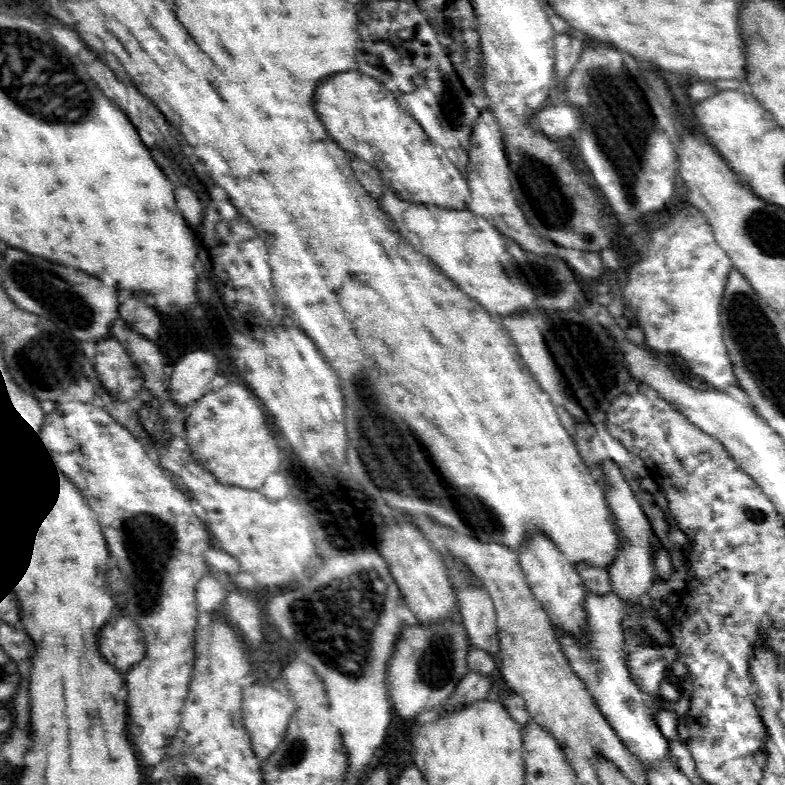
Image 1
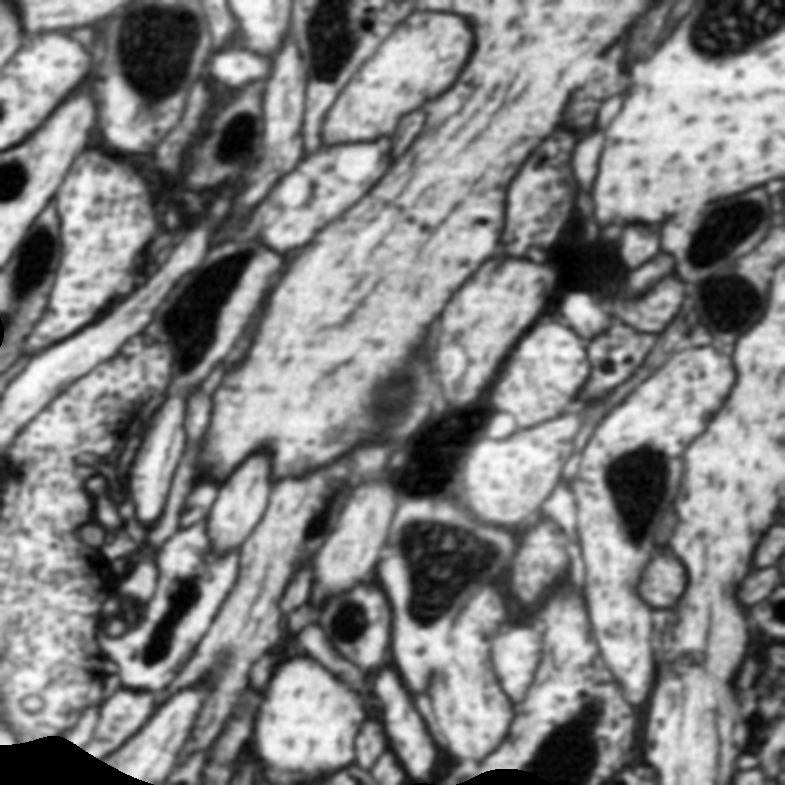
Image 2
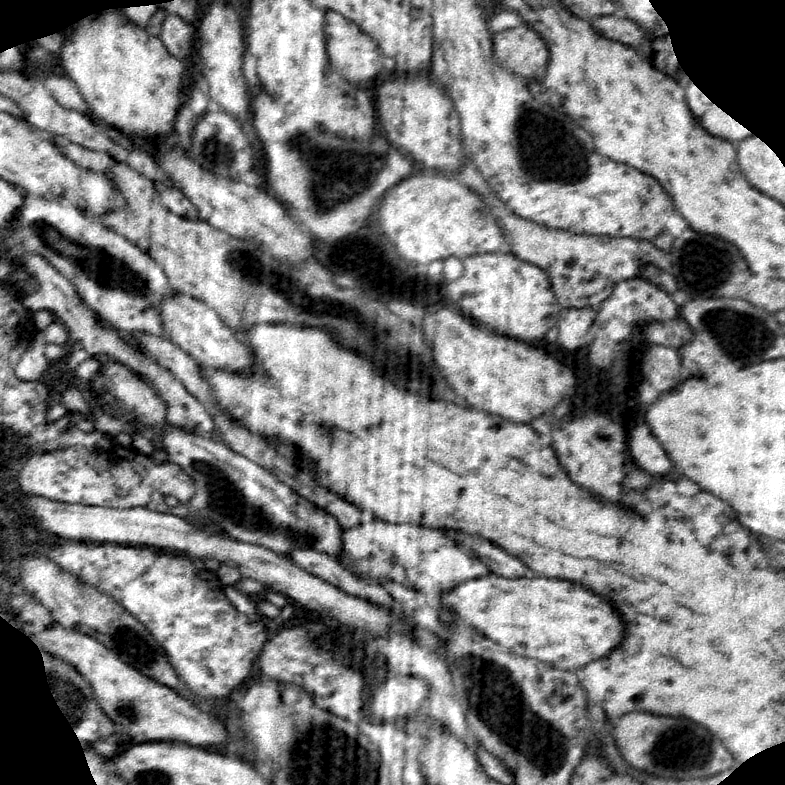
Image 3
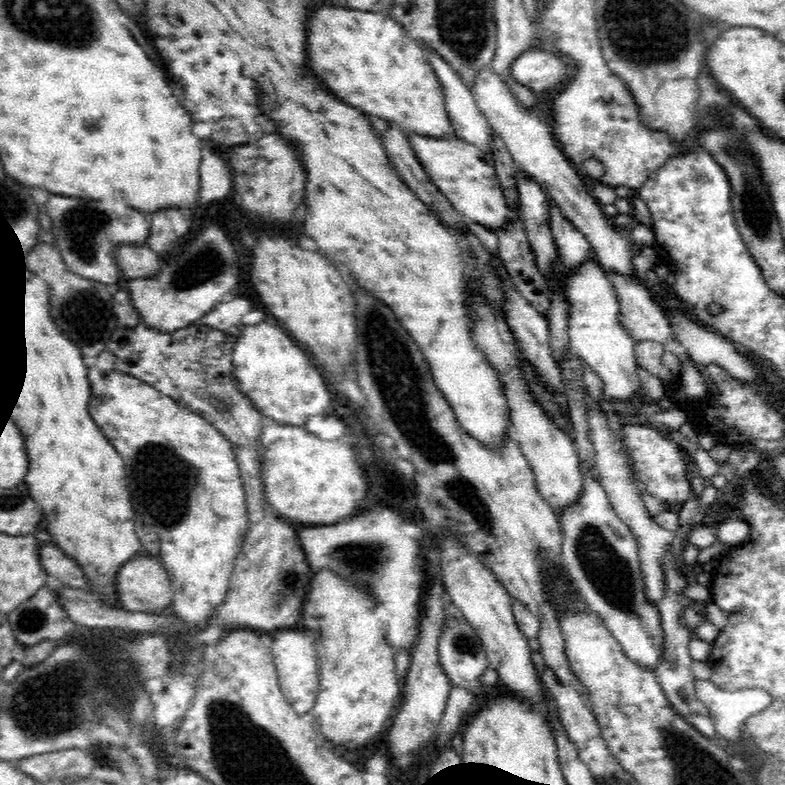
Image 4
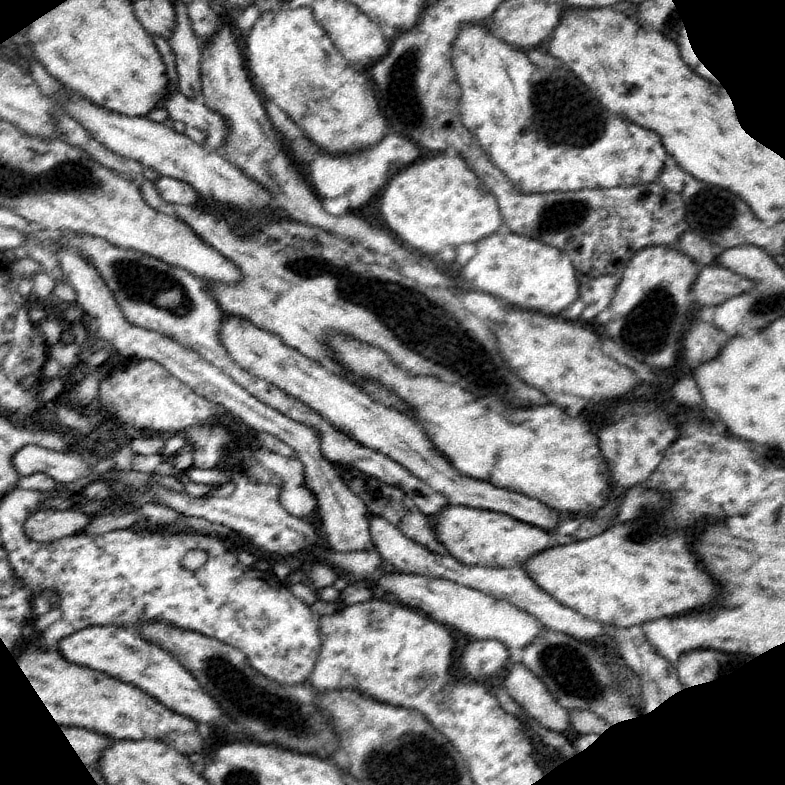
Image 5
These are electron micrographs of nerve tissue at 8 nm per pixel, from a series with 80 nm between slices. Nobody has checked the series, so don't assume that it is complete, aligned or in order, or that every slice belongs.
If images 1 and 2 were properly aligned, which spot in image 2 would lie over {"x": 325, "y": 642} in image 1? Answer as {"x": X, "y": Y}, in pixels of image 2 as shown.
{"x": 458, "y": 586}

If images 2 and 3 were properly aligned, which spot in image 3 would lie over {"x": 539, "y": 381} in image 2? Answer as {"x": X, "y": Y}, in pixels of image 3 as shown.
{"x": 505, "y": 282}

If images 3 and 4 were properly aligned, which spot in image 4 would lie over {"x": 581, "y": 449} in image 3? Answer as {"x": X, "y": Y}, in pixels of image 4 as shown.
{"x": 275, "y": 208}

